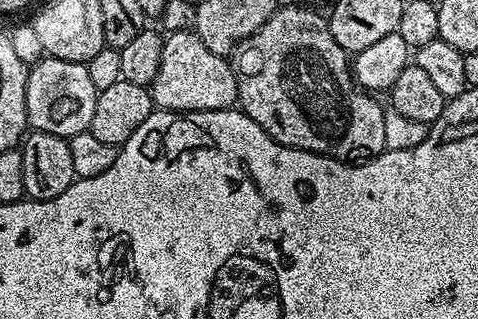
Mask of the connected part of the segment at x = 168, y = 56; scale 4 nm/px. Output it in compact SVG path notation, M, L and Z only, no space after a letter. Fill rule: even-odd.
M193 30L170 32L164 37L159 74L155 74L151 91L154 105L167 112L206 112L237 104L237 79L232 63L219 54L211 54Z

